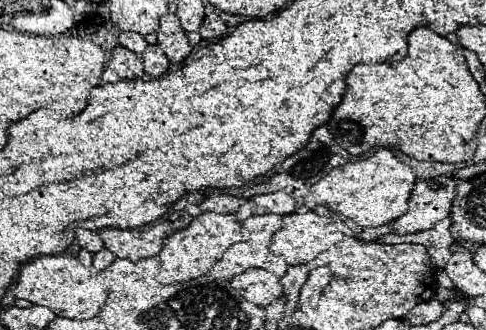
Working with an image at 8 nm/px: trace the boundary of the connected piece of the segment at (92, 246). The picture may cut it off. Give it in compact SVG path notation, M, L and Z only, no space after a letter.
M77 229L77 239L81 243L81 247L89 249L91 253L99 253L105 249L101 237L97 231L91 231L91 229Z

